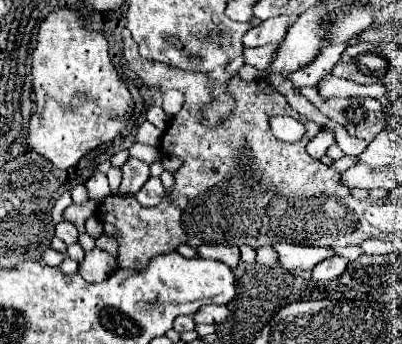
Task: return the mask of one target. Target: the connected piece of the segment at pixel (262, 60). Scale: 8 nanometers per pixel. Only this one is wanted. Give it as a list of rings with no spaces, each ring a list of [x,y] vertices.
[[[264,45],[264,47],[254,47],[254,49],[244,47],[242,59],[244,59],[244,63],[248,63],[256,69],[264,69],[264,67],[270,67],[270,59],[276,49],[278,49],[278,45]]]

